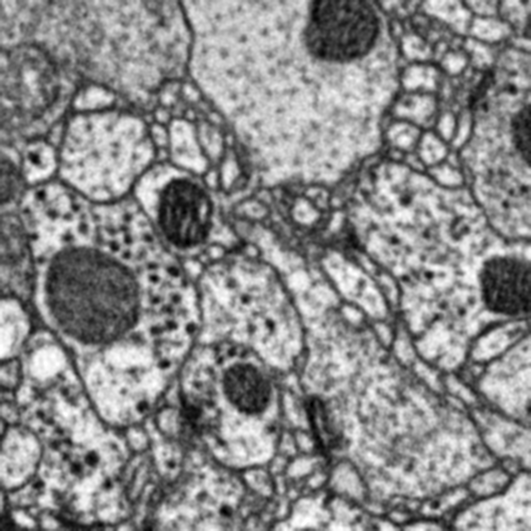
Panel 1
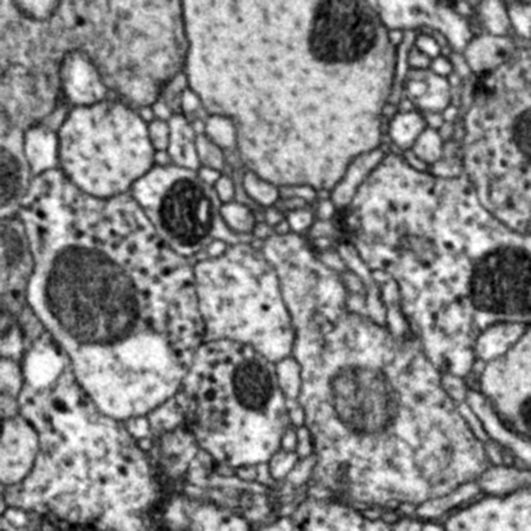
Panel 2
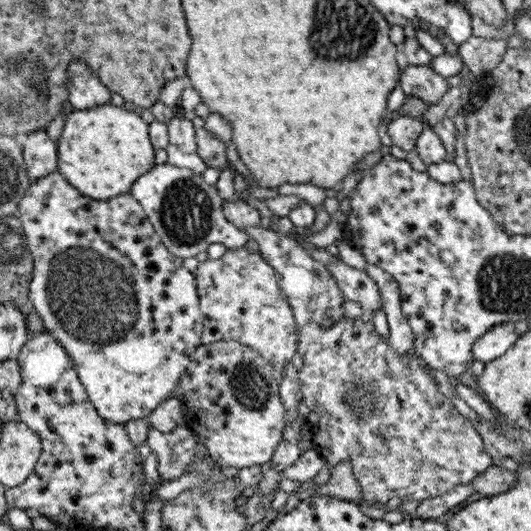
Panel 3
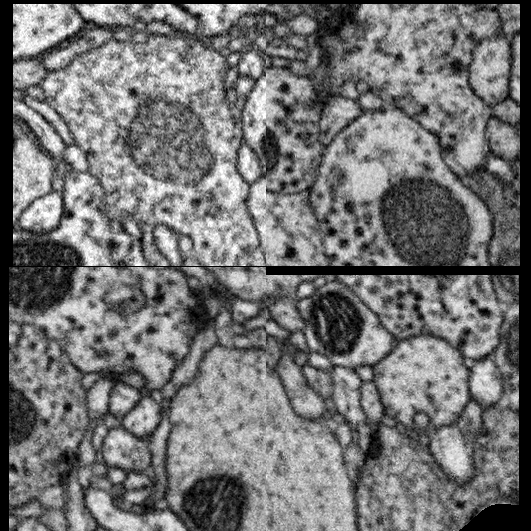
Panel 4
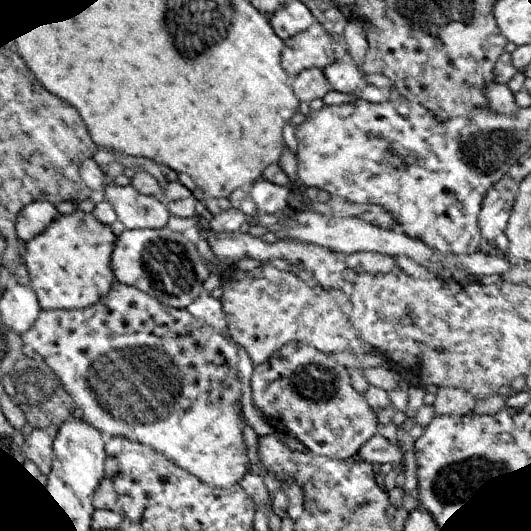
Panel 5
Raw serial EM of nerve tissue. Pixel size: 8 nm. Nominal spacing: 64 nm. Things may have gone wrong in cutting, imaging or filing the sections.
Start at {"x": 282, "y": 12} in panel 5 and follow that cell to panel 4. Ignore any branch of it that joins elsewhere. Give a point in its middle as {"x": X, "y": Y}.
{"x": 120, "y": 449}

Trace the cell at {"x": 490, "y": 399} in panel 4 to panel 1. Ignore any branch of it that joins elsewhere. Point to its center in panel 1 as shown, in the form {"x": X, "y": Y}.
{"x": 40, "y": 164}

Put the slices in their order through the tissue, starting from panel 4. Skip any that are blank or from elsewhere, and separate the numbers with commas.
4, 2, 3, 1, 5

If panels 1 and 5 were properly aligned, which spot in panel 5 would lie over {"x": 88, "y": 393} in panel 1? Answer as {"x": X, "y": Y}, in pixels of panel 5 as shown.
{"x": 185, "y": 469}

